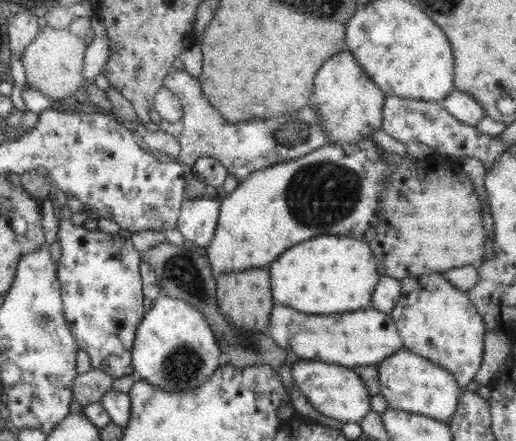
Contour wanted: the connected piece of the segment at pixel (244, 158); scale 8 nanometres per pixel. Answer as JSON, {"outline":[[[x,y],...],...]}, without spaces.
{"outline":[[[173,68],[165,76],[163,85],[171,92],[174,92],[182,104],[183,118],[180,121],[174,123],[162,122],[161,124],[161,128],[165,132],[168,132],[179,141],[180,156],[178,161],[181,163],[193,165],[199,157],[215,158],[227,169],[229,174],[233,174],[238,181],[243,181],[256,170],[261,170],[278,162],[301,158],[313,150],[313,142],[309,142],[307,137],[309,135],[309,126],[313,126],[313,130],[317,130],[318,120],[313,118],[313,114],[309,114],[311,105],[275,119],[249,119],[248,121],[245,120],[233,124],[225,120],[220,112],[208,101],[208,98],[201,90],[198,78],[192,79],[186,71],[179,72],[179,70]]]}

